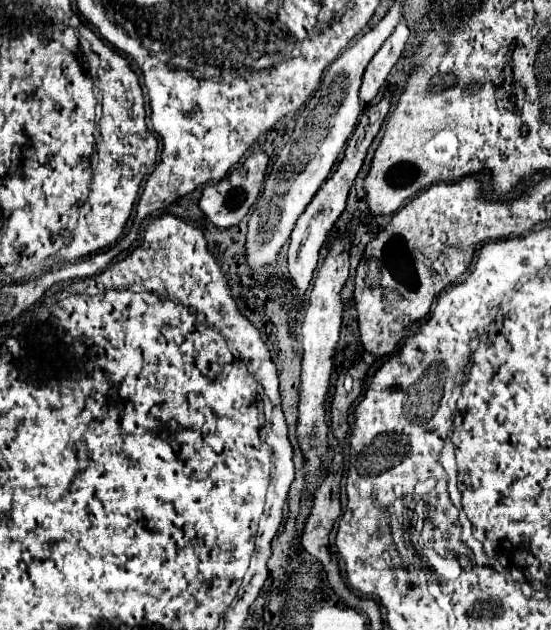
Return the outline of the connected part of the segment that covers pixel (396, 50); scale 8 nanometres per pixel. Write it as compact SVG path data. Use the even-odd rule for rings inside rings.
M401 21L395 27L395 31L389 35L389 39L383 43L383 47L375 53L375 57L365 69L363 85L359 90L359 98L363 103L369 103L379 93L379 89L385 85L387 75L391 73L393 65L397 63L397 59L401 57L405 49L407 37L409 37L409 27L405 25L405 21Z

